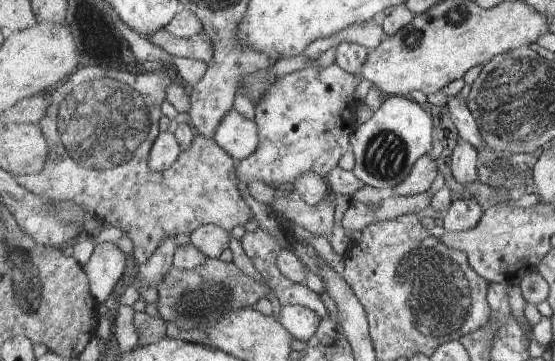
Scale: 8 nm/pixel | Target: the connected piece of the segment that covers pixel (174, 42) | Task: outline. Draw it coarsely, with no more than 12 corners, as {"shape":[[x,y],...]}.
{"shape":[[166,28],[143,35],[173,58],[209,63],[213,37],[175,37]]}

